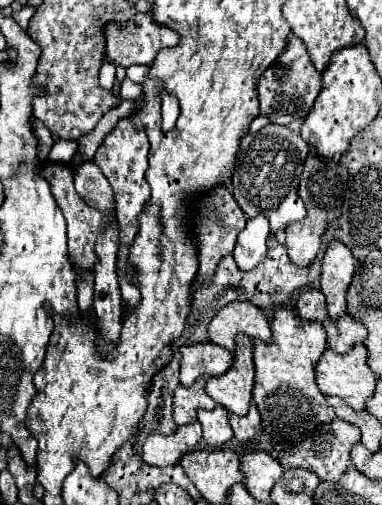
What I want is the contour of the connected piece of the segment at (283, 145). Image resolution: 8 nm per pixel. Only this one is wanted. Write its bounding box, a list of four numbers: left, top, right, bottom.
[230,121,308,233]

